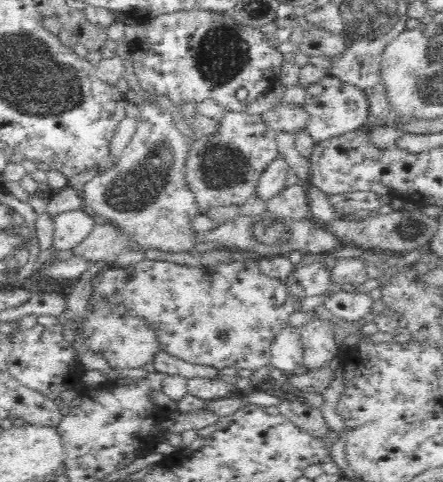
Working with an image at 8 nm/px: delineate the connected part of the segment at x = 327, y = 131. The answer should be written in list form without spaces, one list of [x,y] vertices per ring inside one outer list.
[[[329,74],[305,88],[302,107],[307,113],[305,131],[313,137],[315,143],[358,129],[368,120],[370,113],[370,102],[364,89]]]

